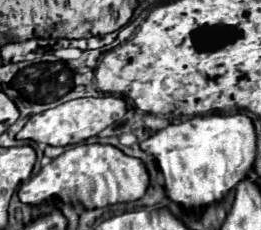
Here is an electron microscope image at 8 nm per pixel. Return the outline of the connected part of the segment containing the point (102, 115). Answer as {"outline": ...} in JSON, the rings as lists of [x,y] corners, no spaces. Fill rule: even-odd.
{"outline":[[[101,96],[101,98],[77,98],[71,102],[65,102],[61,106],[55,106],[51,110],[45,110],[41,114],[35,114],[27,120],[27,124],[17,134],[19,140],[33,140],[37,144],[49,144],[49,146],[75,146],[79,142],[85,142],[87,138],[97,136],[101,130],[111,126],[117,118],[125,116],[125,102],[123,98],[115,96]]]}

